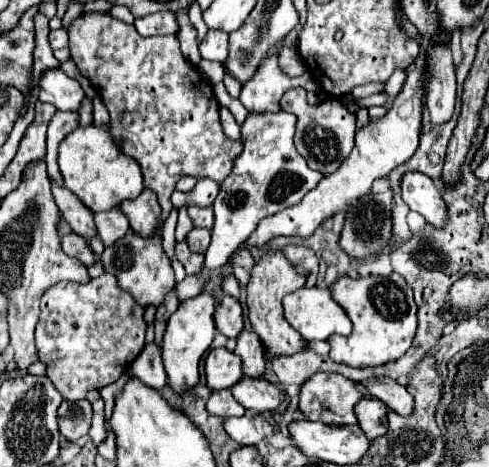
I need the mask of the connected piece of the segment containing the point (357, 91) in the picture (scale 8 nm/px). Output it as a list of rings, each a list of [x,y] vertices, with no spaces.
[[[366,83],[366,85],[360,85],[360,87],[354,87],[350,91],[352,97],[356,99],[362,99],[362,97],[368,97],[368,95],[374,95],[374,93],[380,93],[382,91],[382,85],[374,85],[374,83]]]

